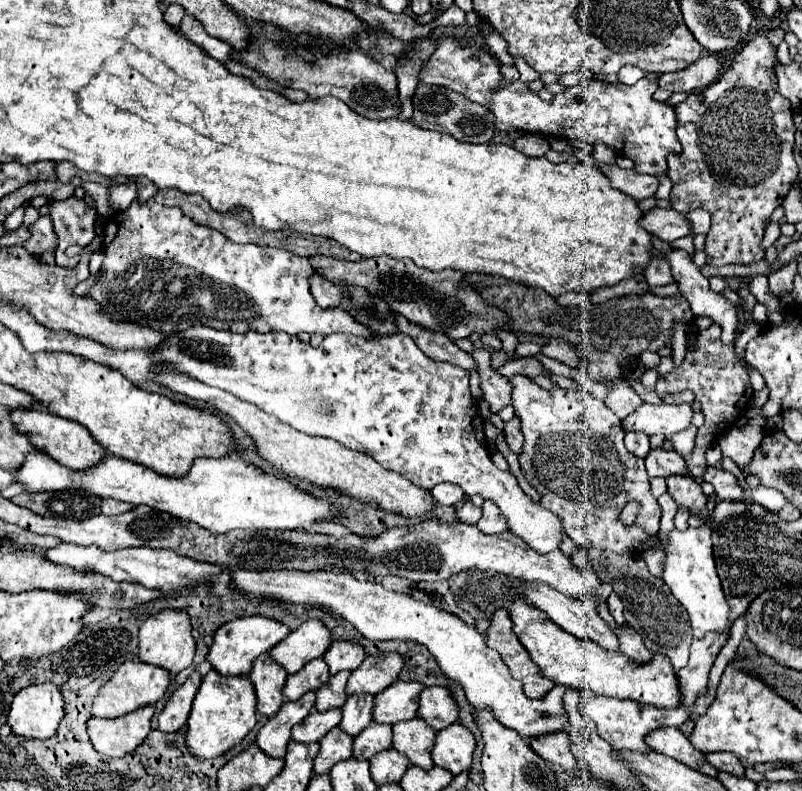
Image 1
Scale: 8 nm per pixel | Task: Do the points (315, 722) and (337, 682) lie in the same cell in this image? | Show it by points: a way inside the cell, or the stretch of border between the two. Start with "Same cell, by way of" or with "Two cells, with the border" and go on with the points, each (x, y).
Two cells, with the border (315, 708), (321, 712), (332, 710), (334, 707), (341, 708)

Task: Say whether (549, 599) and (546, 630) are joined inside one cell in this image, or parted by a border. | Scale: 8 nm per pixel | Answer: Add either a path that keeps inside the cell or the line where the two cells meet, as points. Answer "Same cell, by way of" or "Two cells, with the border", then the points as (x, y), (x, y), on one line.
Two cells, with the border (520, 594), (521, 598), (526, 599), (534, 607), (543, 611), (558, 627), (562, 627), (566, 631)

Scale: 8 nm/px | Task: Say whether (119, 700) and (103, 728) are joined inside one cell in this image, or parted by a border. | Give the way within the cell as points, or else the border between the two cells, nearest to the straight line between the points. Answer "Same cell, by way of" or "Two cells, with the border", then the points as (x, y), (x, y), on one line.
Two cells, with the border (93, 716), (113, 719), (128, 715), (128, 713), (140, 707), (155, 705)

